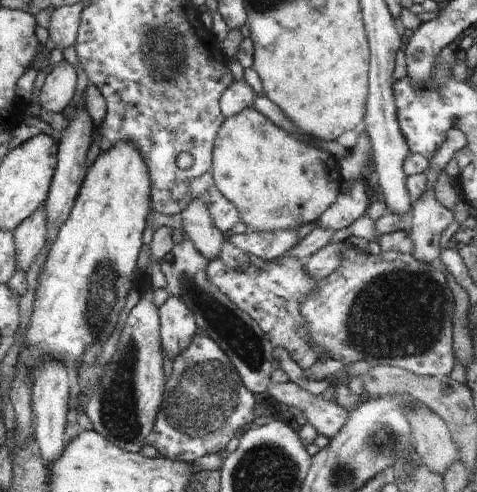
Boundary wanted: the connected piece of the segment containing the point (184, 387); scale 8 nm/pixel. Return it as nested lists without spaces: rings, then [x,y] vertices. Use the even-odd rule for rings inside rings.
[[[196,334],[190,346],[172,360],[172,367],[172,374],[165,383],[164,400],[160,404],[154,428],[146,436],[146,444],[156,448],[163,458],[200,464],[205,455],[218,456],[226,451],[228,443],[236,436],[236,432],[242,430],[246,424],[253,424],[256,420],[254,410],[262,398],[246,389],[228,356],[208,336]]]

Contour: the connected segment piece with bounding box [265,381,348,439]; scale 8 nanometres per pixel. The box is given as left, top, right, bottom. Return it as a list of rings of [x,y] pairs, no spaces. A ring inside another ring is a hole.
[[[294,382],[272,383],[265,397],[301,410],[308,424],[318,432],[318,435],[324,435],[329,439],[340,432],[348,418],[348,411],[338,403],[324,400],[324,396],[321,395],[310,394]]]

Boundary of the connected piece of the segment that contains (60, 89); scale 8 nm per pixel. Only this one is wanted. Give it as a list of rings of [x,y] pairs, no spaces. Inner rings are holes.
[[[63,60],[56,67],[47,68],[44,86],[40,94],[36,94],[35,97],[42,110],[63,113],[74,97],[76,84],[76,71]]]

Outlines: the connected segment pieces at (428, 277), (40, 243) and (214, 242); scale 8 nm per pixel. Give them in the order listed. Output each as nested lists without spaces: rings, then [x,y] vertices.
[[[348,241],[340,242],[340,250],[342,254],[338,254],[340,265],[327,278],[318,281],[318,286],[312,290],[312,294],[304,296],[304,302],[300,302],[300,314],[304,318],[306,330],[312,338],[312,346],[316,346],[316,350],[320,350],[322,354],[326,354],[328,358],[339,360],[342,365],[356,363],[359,361],[370,364],[371,367],[390,366],[405,369],[410,373],[421,377],[444,377],[450,376],[455,361],[455,354],[452,348],[453,344],[453,318],[456,310],[454,294],[448,287],[446,277],[442,272],[434,268],[434,264],[424,264],[414,258],[413,255],[398,251],[382,251],[380,254],[361,254],[358,253]]]
[[[46,208],[34,210],[11,234],[16,244],[17,270],[27,272],[46,243]]]
[[[198,198],[192,199],[180,216],[182,231],[188,235],[196,250],[208,261],[218,260],[226,237],[212,224],[206,206]]]

